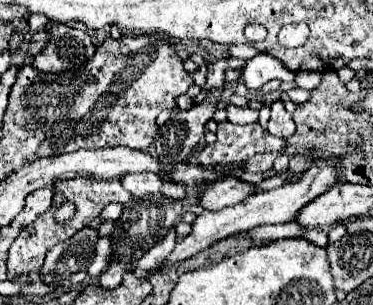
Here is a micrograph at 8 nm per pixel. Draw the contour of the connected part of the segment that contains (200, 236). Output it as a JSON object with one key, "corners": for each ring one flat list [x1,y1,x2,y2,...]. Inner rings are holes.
{"corners":[[331,157,331,159,321,159,321,161,315,161,311,165,311,169,307,169,297,181,293,183,285,183,277,189,271,189,271,191,259,191,255,195,251,195,249,199,243,199,241,203,233,205,233,207,223,207,219,211,203,211,195,223,193,223,193,231,175,245,175,249,169,253,169,257,157,265,157,269,163,269,163,267,171,267,179,261,185,261,185,259,191,259,193,255,205,251,207,247,211,247,213,243,221,241,221,239,227,239,231,235,237,235,237,233,245,233,257,225,265,225,265,223,287,223,287,221,293,221,295,219,295,211,299,211,299,207,307,205,309,201,313,201,317,195,321,195,323,191,327,191,329,187,333,187,335,183,339,183,339,167,341,167,341,159,337,157]]}

